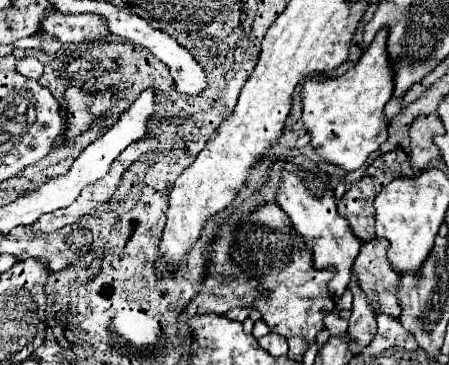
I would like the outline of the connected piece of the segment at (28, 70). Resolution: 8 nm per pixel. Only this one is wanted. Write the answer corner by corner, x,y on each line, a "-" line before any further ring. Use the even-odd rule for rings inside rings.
26,56
26,58
20,58
20,60
16,62
16,70
18,70
20,74
24,74
26,78
38,80
38,78
44,74
44,64
42,64
38,58
34,58
34,56

